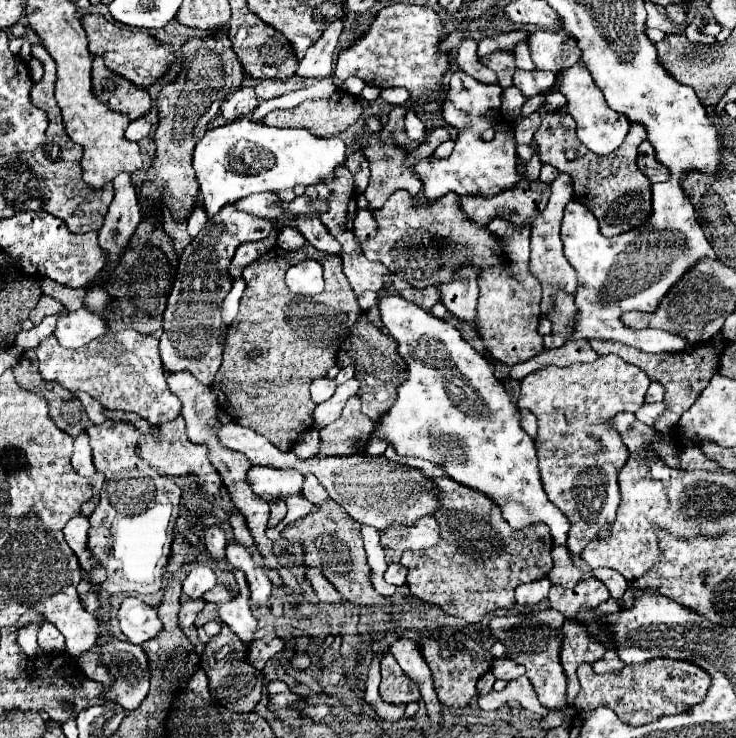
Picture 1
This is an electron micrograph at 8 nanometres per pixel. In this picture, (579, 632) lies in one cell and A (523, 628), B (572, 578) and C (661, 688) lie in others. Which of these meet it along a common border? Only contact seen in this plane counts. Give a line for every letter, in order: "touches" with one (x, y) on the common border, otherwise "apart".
A: touches (562, 666)
B: apart
C: touches (578, 680)

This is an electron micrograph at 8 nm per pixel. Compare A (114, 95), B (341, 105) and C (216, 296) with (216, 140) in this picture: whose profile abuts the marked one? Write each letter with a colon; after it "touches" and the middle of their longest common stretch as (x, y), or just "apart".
A: apart
B: touches (298, 127)
C: touches (220, 209)

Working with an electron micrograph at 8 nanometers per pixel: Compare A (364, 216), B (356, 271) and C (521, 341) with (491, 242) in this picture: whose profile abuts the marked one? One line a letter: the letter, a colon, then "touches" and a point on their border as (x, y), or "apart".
A: touches (376, 230)
B: touches (390, 271)
C: touches (500, 241)

